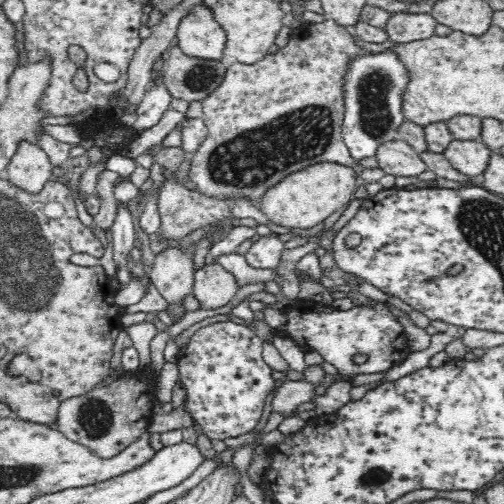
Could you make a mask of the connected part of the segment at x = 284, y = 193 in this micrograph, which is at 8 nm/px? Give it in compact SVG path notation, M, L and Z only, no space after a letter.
M316 162L284 176L280 182L270 186L258 198L258 206L268 220L280 226L286 226L289 229L312 228L342 206L348 206L355 198L356 189L356 172L352 167L337 162Z

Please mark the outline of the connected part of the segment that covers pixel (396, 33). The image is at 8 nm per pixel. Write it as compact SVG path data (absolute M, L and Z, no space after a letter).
M390 13L384 29L388 32L389 40L408 43L416 40L431 38L437 21L430 13Z

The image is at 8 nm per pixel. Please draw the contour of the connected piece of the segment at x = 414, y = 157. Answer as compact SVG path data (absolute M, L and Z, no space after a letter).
M400 138L382 142L376 148L374 156L385 174L418 176L420 172L427 170L426 163L420 158L418 151Z

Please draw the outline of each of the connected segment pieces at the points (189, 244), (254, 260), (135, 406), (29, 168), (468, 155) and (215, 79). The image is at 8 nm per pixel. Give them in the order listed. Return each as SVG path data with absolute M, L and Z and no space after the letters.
M216 220L216 222L210 222L210 224L206 224L206 226L200 226L200 228L192 230L192 232L189 232L186 236L182 236L182 238L176 240L178 246L169 246L156 255L154 265L147 273L150 278L151 286L168 301L169 307L167 310L170 314L176 314L178 318L186 314L186 311L180 306L182 306L182 298L189 292L192 292L192 284L195 277L194 265L192 265L192 262L195 256L196 245L203 239L209 241L208 246L213 246L217 242L224 240L232 231L232 226L226 226L222 221L223 220Z
M270 232L268 235L260 236L257 241L254 241L244 257L252 268L272 269L278 266L284 249L284 242L280 241L278 234Z
M150 366L143 370L122 372L104 386L94 386L80 396L70 396L58 404L55 428L66 438L79 442L93 450L98 457L113 458L122 452L130 442L148 431L154 416L156 384L159 377L150 372Z
M22 141L4 170L4 177L12 185L26 191L39 193L52 176L52 163L38 145Z
M454 139L441 153L458 172L476 176L482 174L488 166L490 152L486 143L481 140Z
M178 47L168 50L163 66L164 86L174 98L200 101L222 84L226 67L213 58L190 57Z

